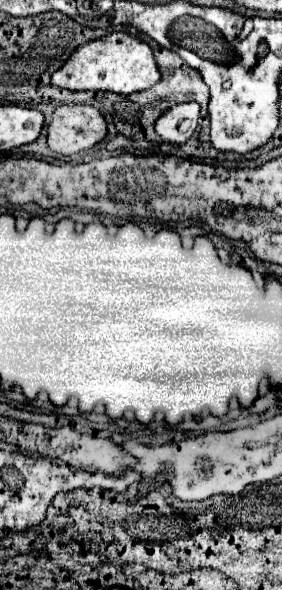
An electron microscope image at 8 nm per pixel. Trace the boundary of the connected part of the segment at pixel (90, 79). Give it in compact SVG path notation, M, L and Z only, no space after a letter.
M112 32L108 36L82 44L50 78L54 86L68 90L108 90L118 94L148 90L158 80L160 80L160 72L152 48L148 46L146 40L130 36L128 32Z

